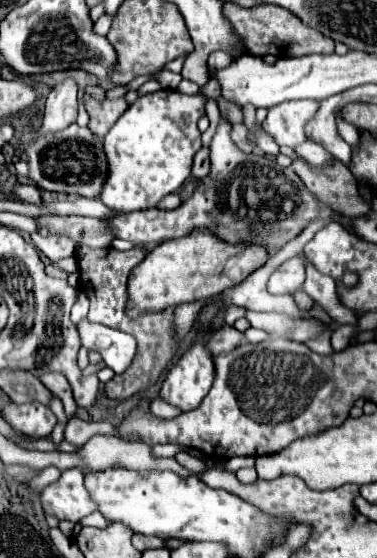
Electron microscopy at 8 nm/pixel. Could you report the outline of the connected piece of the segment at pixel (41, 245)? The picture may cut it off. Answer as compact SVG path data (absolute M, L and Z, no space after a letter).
M31 235L35 247L47 255L47 259L51 261L57 261L57 259L63 259L63 257L75 257L75 251L77 251L77 243L71 241L69 237L61 237L61 235Z

